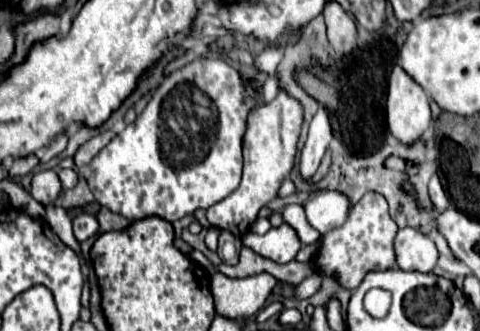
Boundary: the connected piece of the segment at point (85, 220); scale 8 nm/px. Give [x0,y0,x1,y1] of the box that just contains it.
[72,213,98,243]

